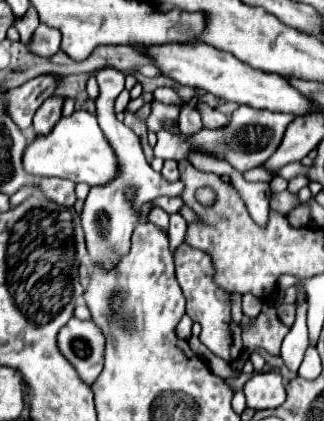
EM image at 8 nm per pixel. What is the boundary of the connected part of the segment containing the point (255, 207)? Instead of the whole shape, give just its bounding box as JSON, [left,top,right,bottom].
[232,172,270,226]

